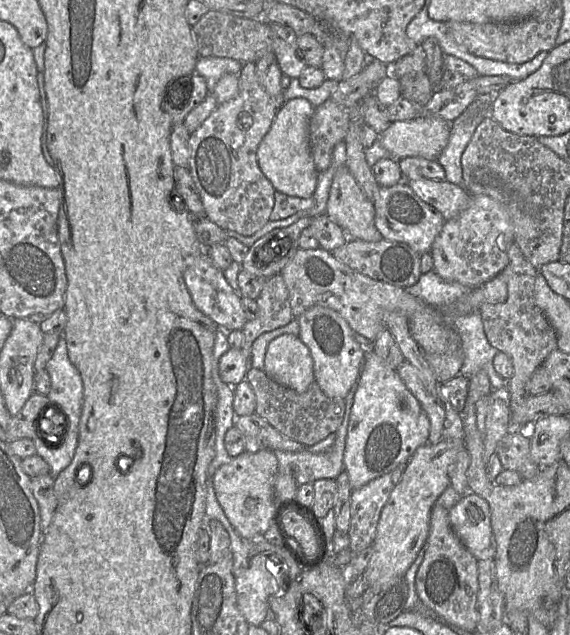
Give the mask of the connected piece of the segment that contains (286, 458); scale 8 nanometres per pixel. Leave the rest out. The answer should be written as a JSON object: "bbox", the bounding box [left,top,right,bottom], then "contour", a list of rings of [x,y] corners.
{"bbox":[275,383,357,484],"contour":[[[355,383],[345,397],[344,419],[338,430],[333,445],[321,453],[312,453],[308,449],[298,452],[275,450],[278,469],[292,473],[297,484],[312,484],[320,479],[334,479],[344,470],[343,454],[345,449],[350,410],[357,390]]]}

